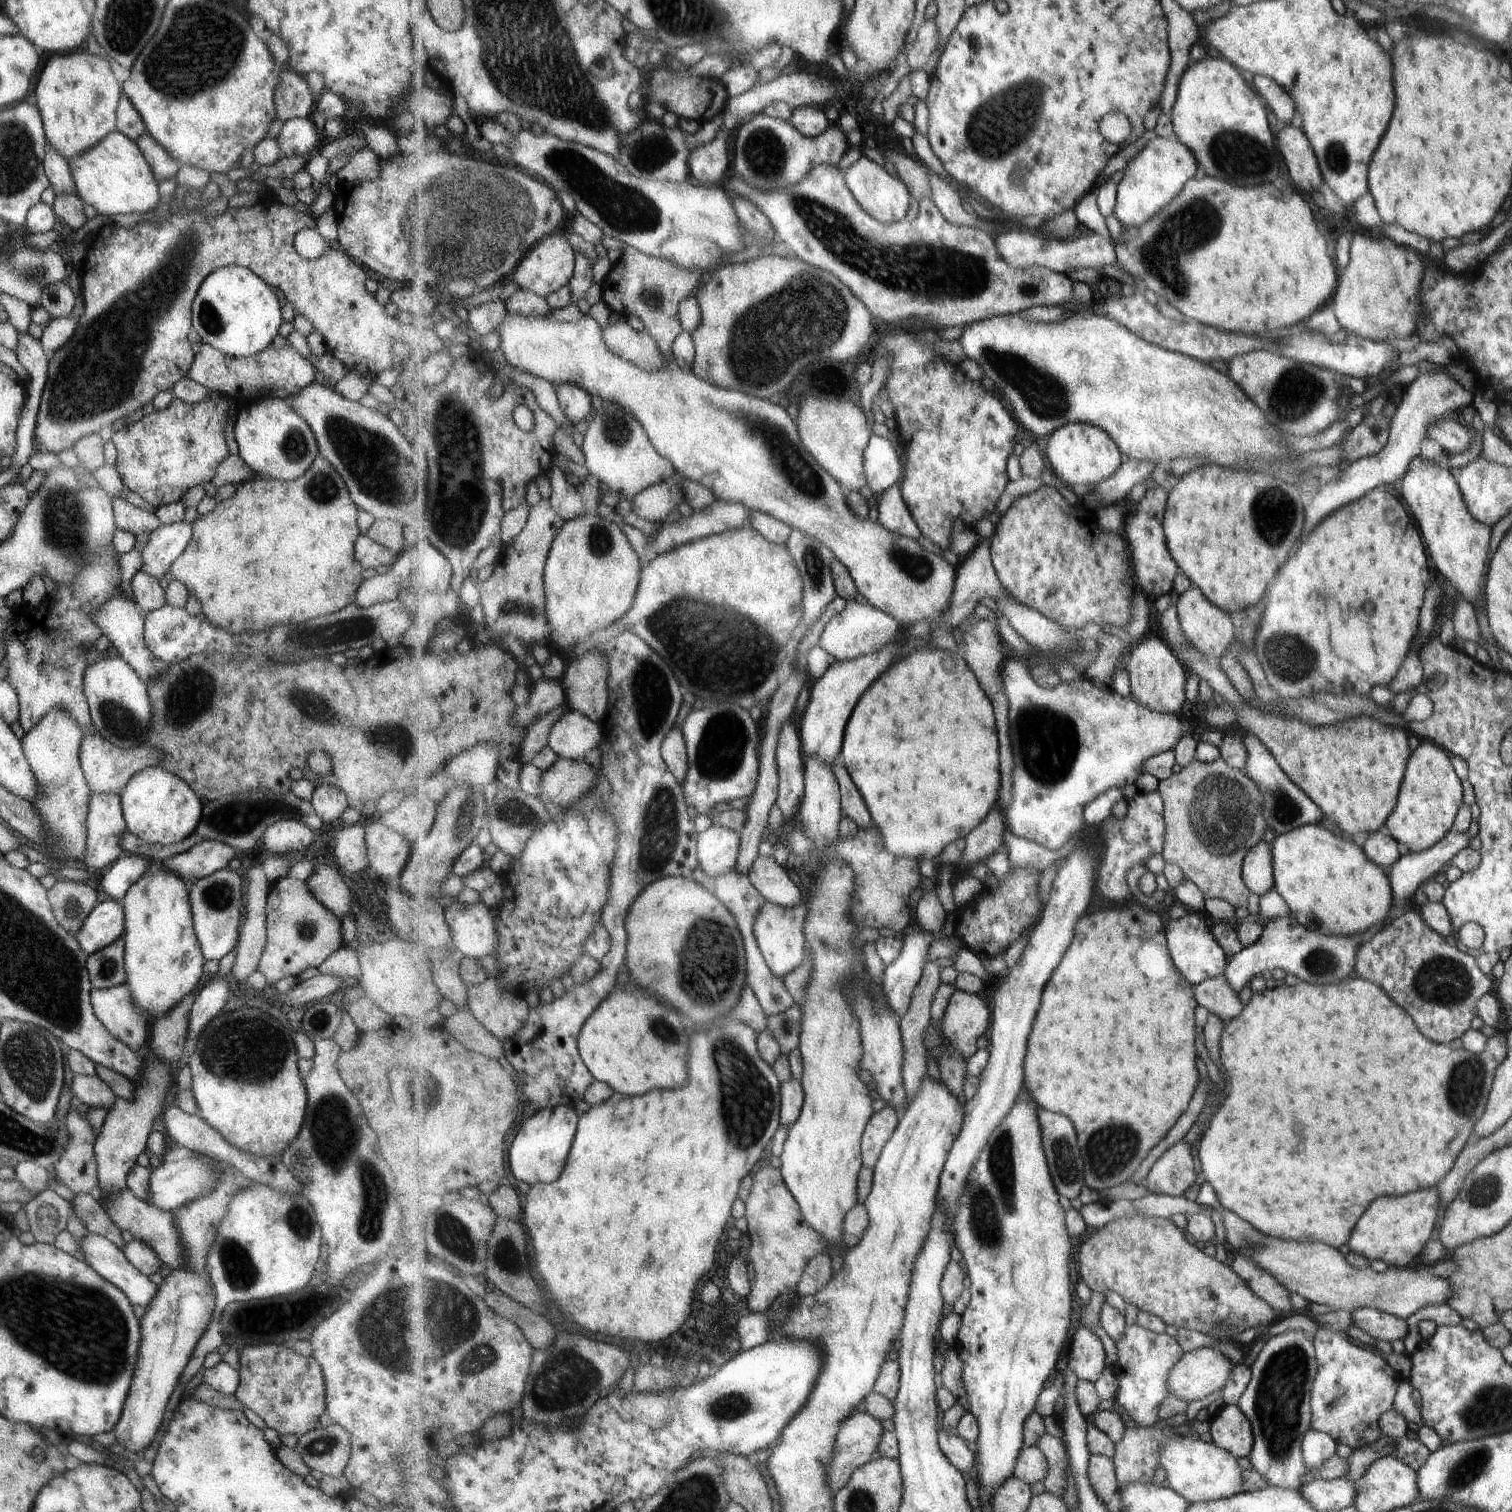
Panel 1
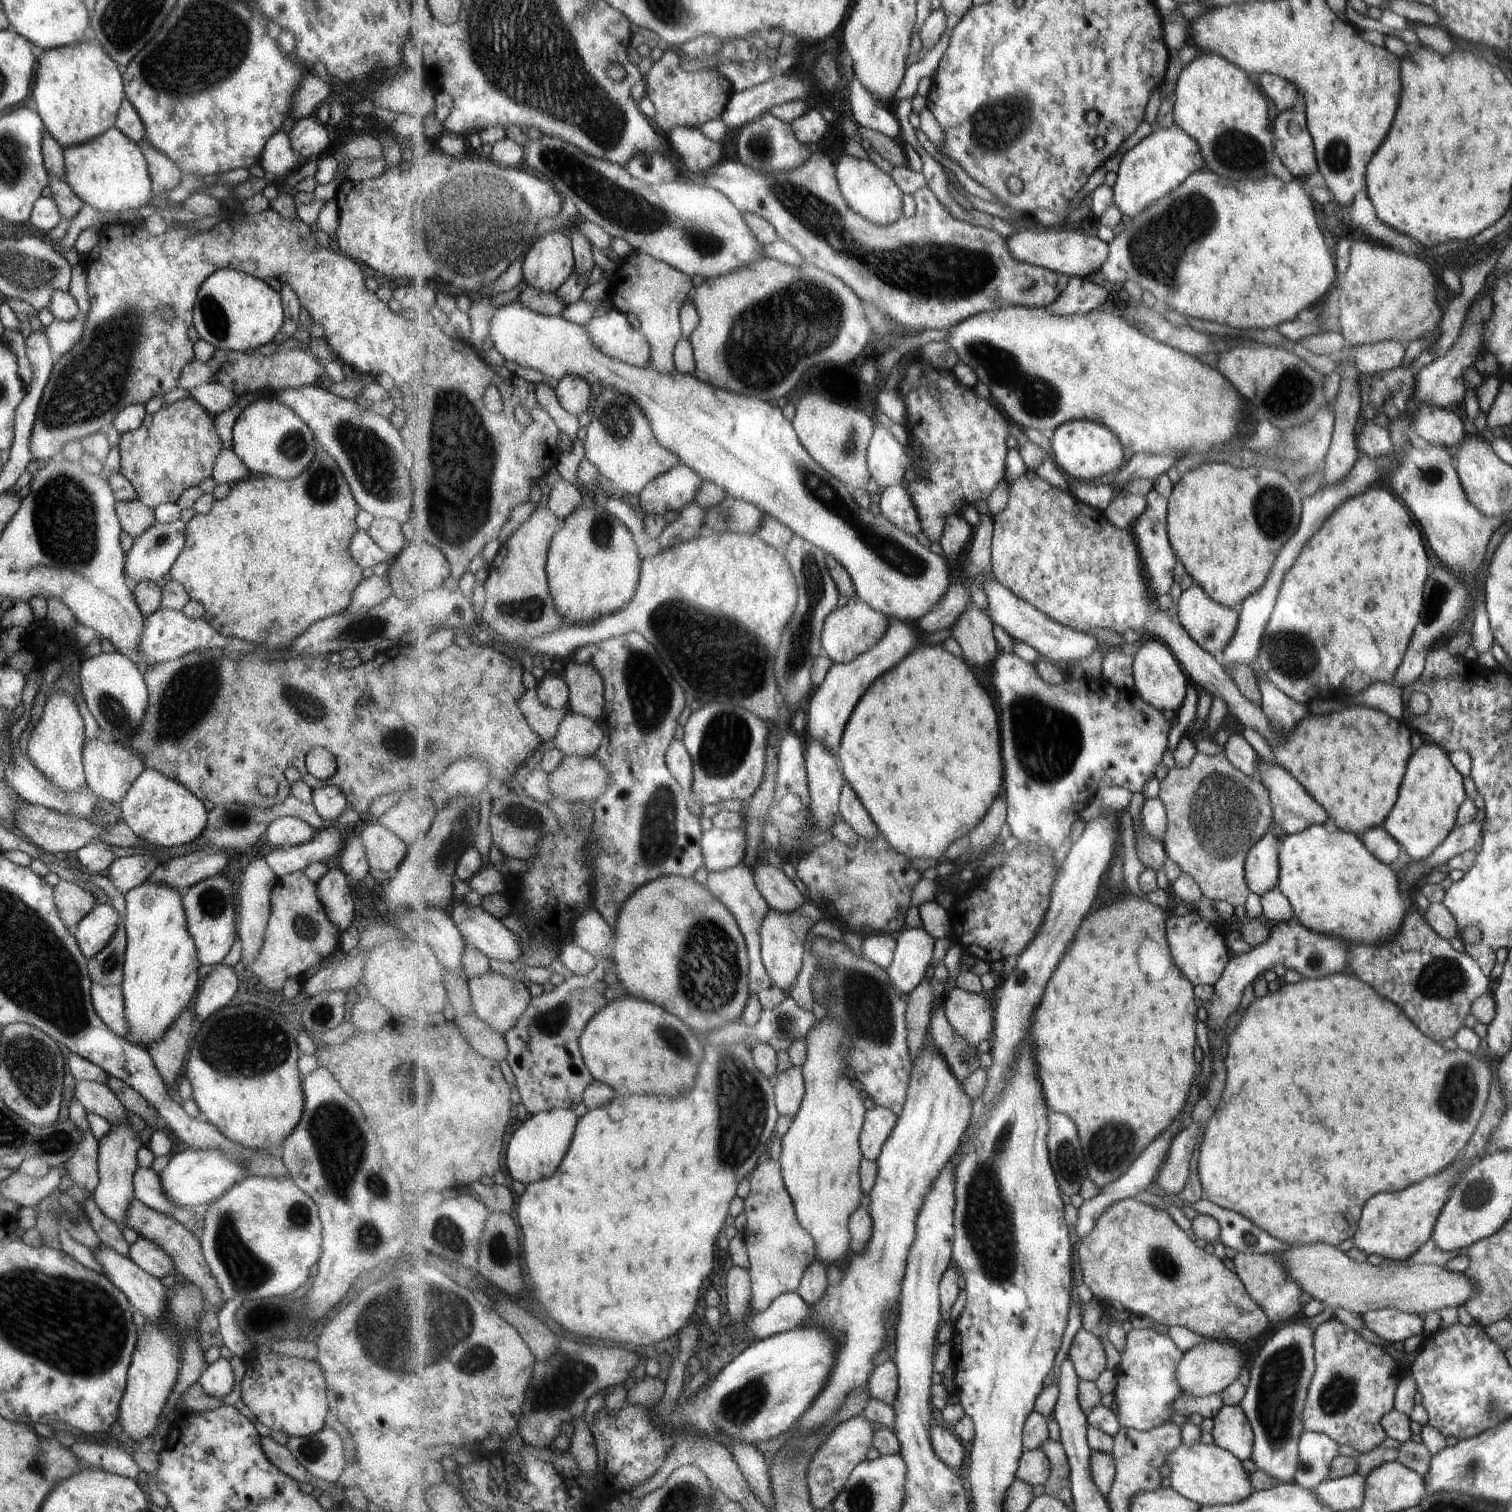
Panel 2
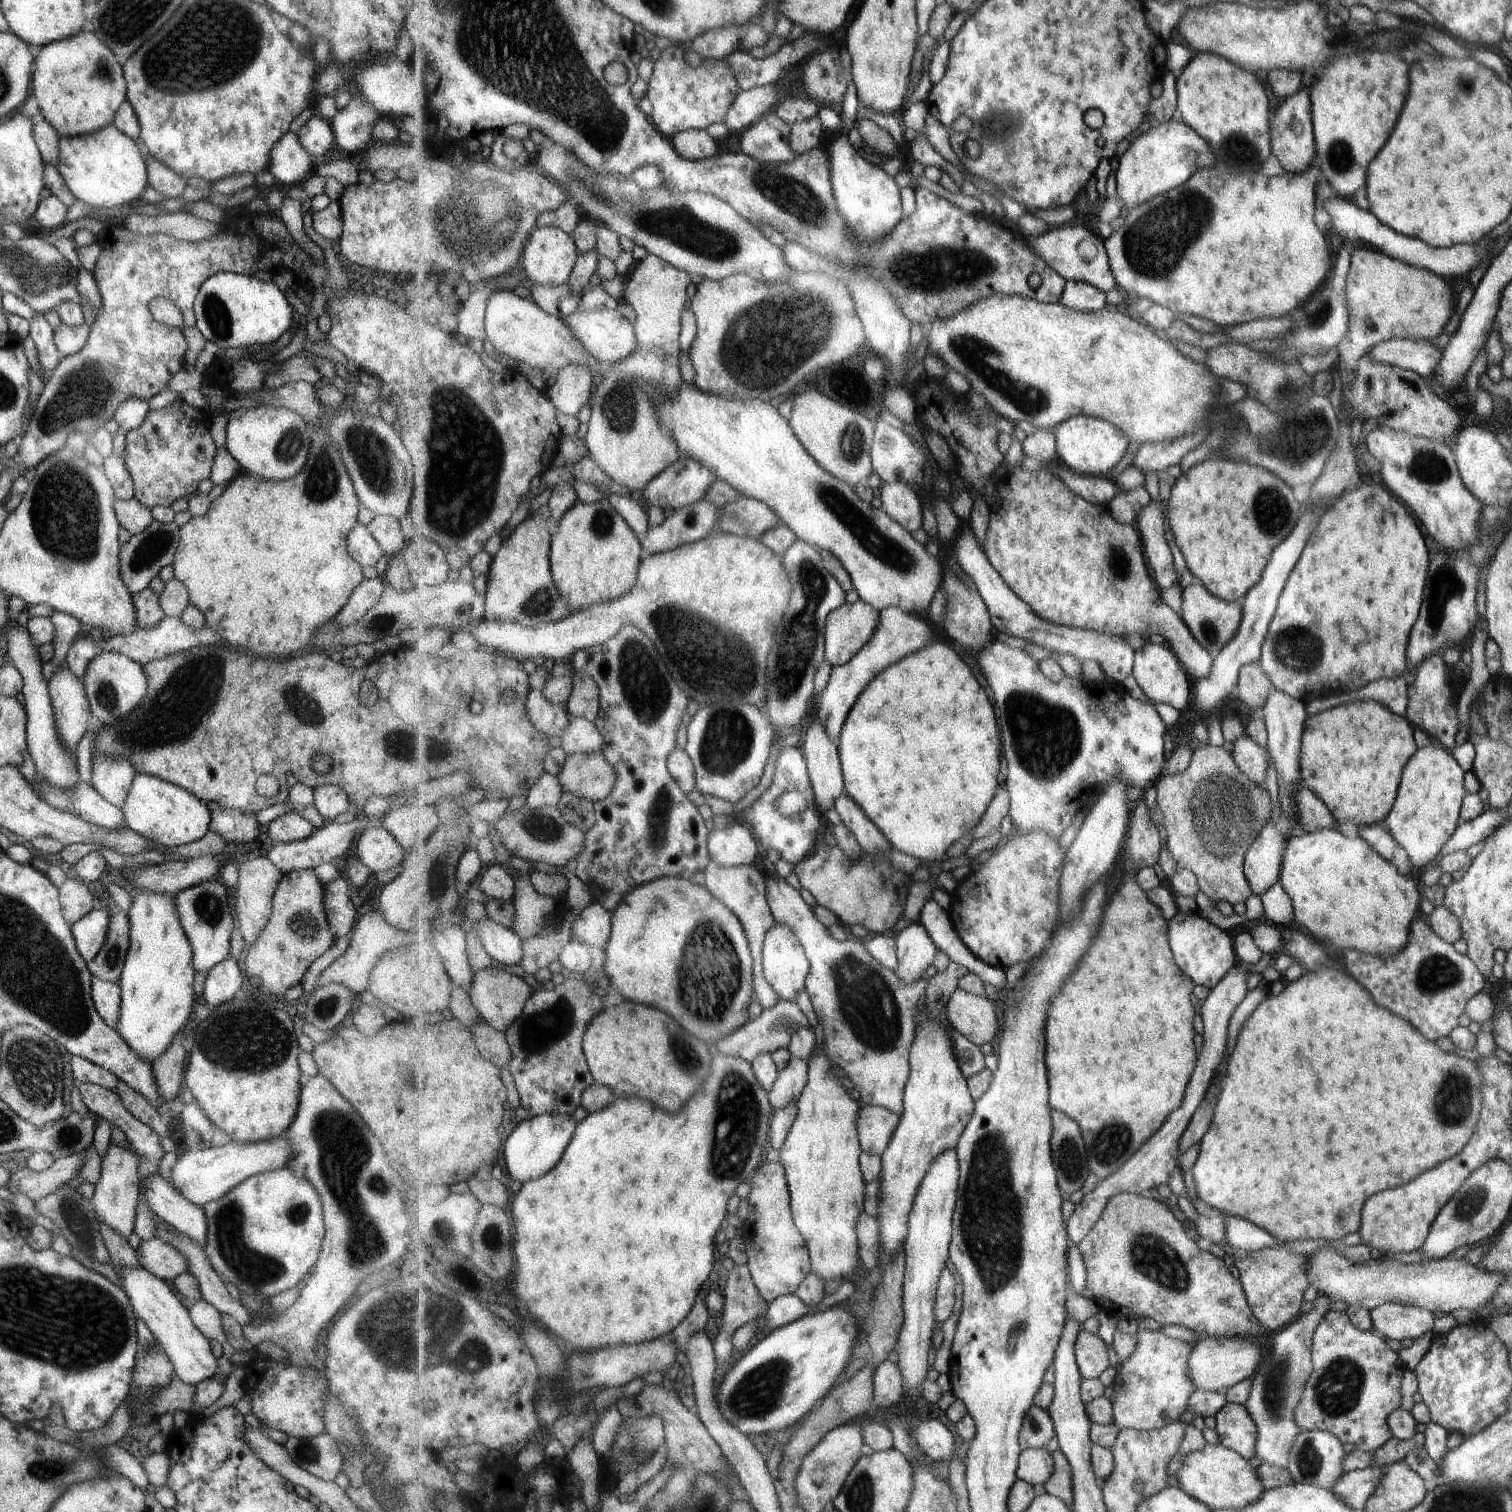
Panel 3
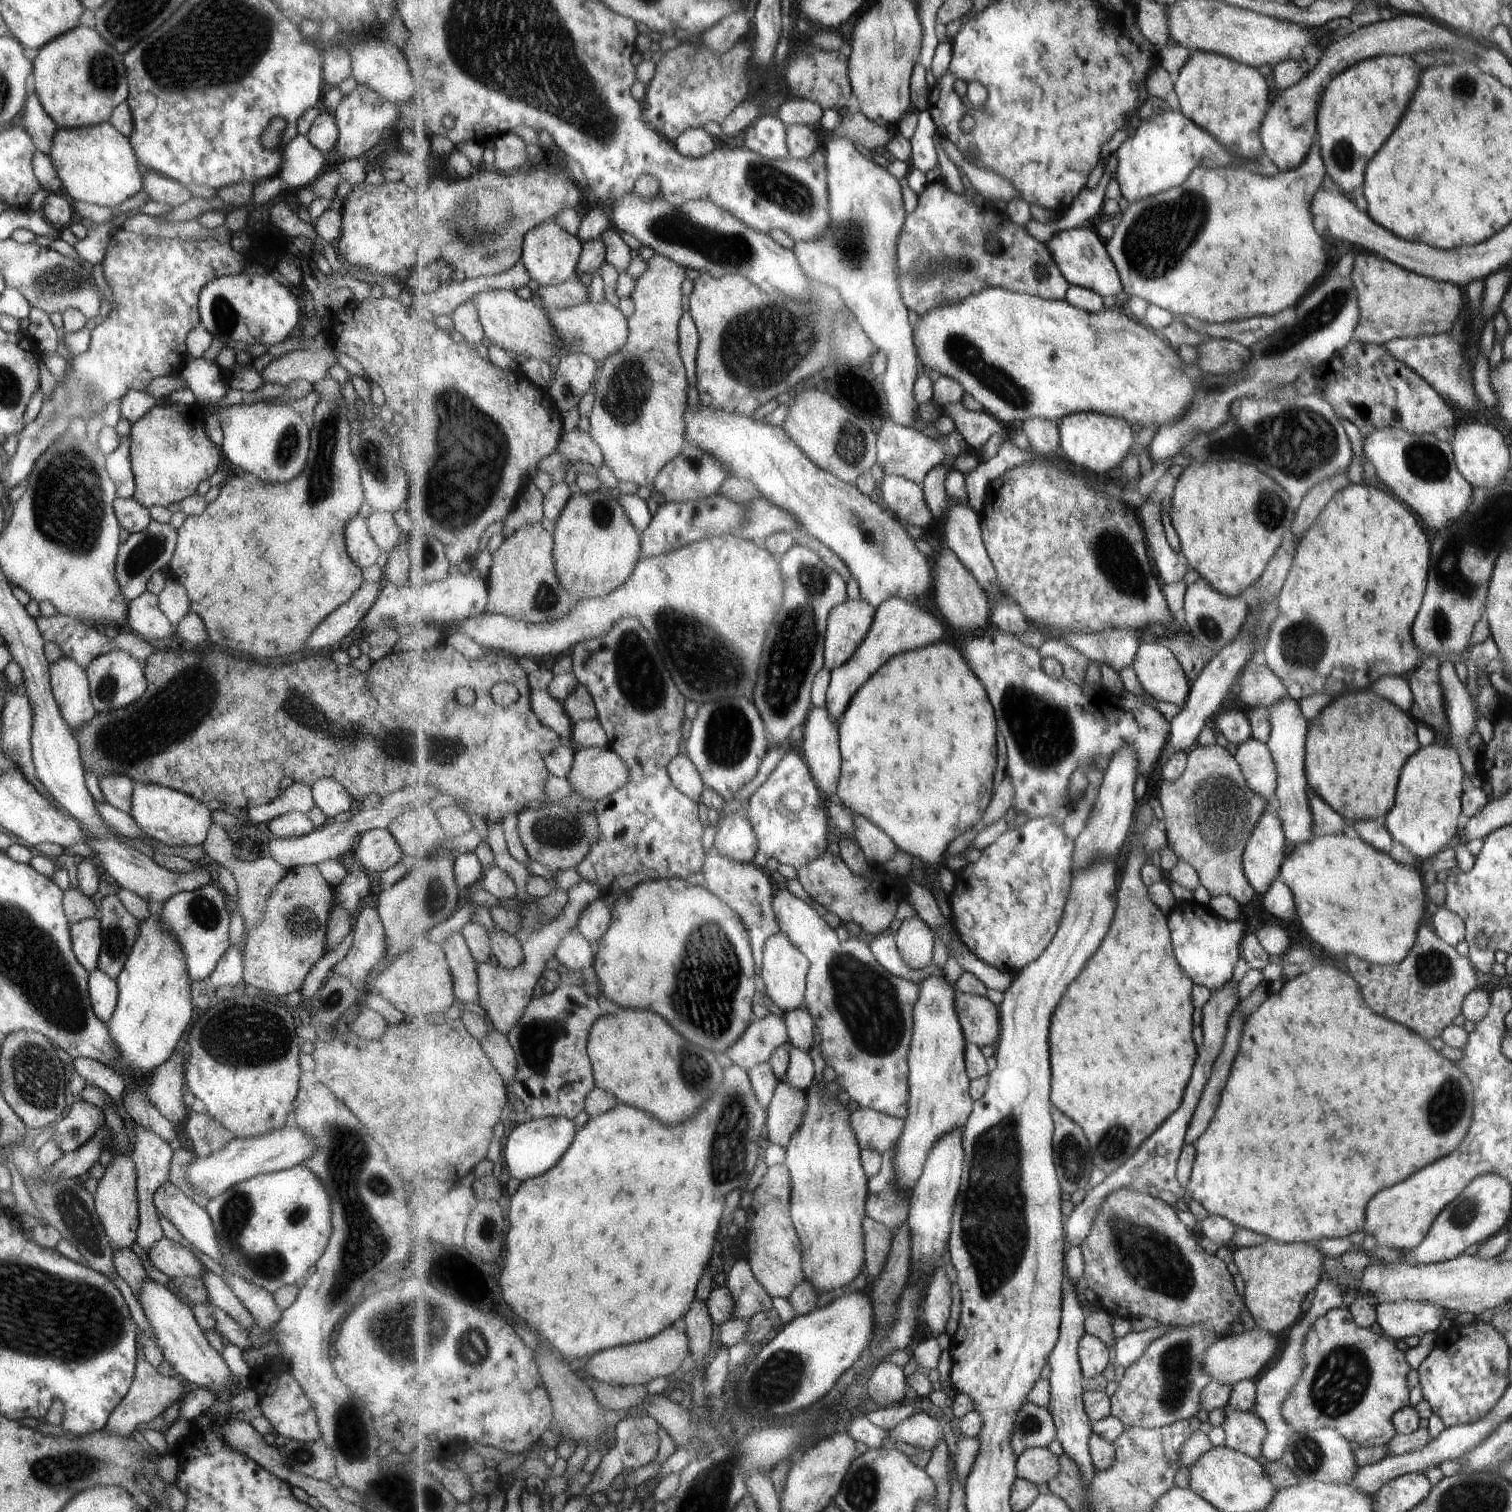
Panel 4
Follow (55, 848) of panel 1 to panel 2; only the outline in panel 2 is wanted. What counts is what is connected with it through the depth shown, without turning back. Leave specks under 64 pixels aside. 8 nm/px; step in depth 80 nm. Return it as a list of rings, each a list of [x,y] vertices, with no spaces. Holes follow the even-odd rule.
[[[53,690],[42,708],[41,717],[33,726],[27,743],[26,756],[45,775],[65,793],[87,788],[82,767],[83,721],[77,705],[66,691]]]

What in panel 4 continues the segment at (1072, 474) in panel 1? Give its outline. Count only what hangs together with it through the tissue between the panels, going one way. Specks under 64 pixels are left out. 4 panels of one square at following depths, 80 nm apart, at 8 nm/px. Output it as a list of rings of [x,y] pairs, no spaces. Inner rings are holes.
[[[1077,413],[1059,421],[1061,454],[1074,464],[1075,468],[1095,472],[1098,476],[1107,475],[1113,468],[1129,456],[1136,440],[1136,431],[1122,418],[1110,417],[1101,413]]]

